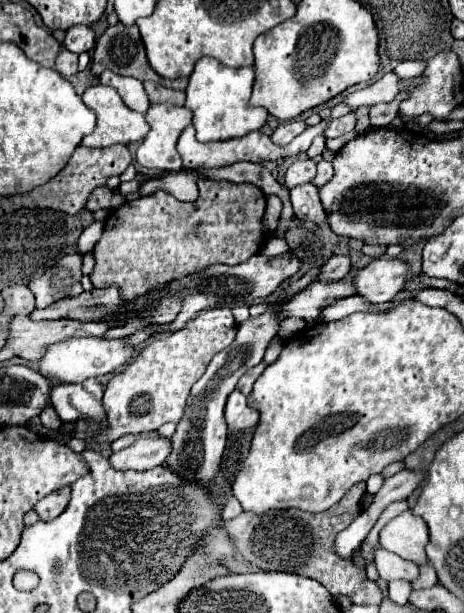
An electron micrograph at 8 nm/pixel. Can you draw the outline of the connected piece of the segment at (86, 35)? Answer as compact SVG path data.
M75 25L75 27L67 29L67 37L63 43L73 53L91 51L95 45L95 31L91 25Z

